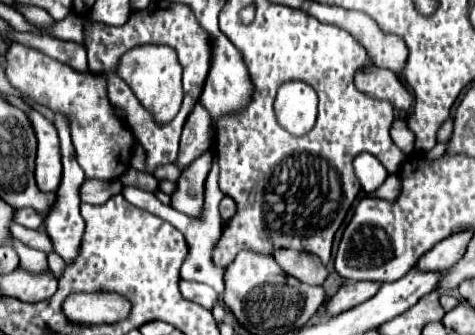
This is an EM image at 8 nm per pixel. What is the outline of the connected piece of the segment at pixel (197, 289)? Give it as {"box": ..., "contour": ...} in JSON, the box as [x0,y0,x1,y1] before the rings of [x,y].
{"box":[179,281,217,309],"contour":[[[179,281],[179,291],[185,299],[203,305],[205,309],[211,309],[217,303],[217,293],[213,287],[197,283],[197,281]]]}

